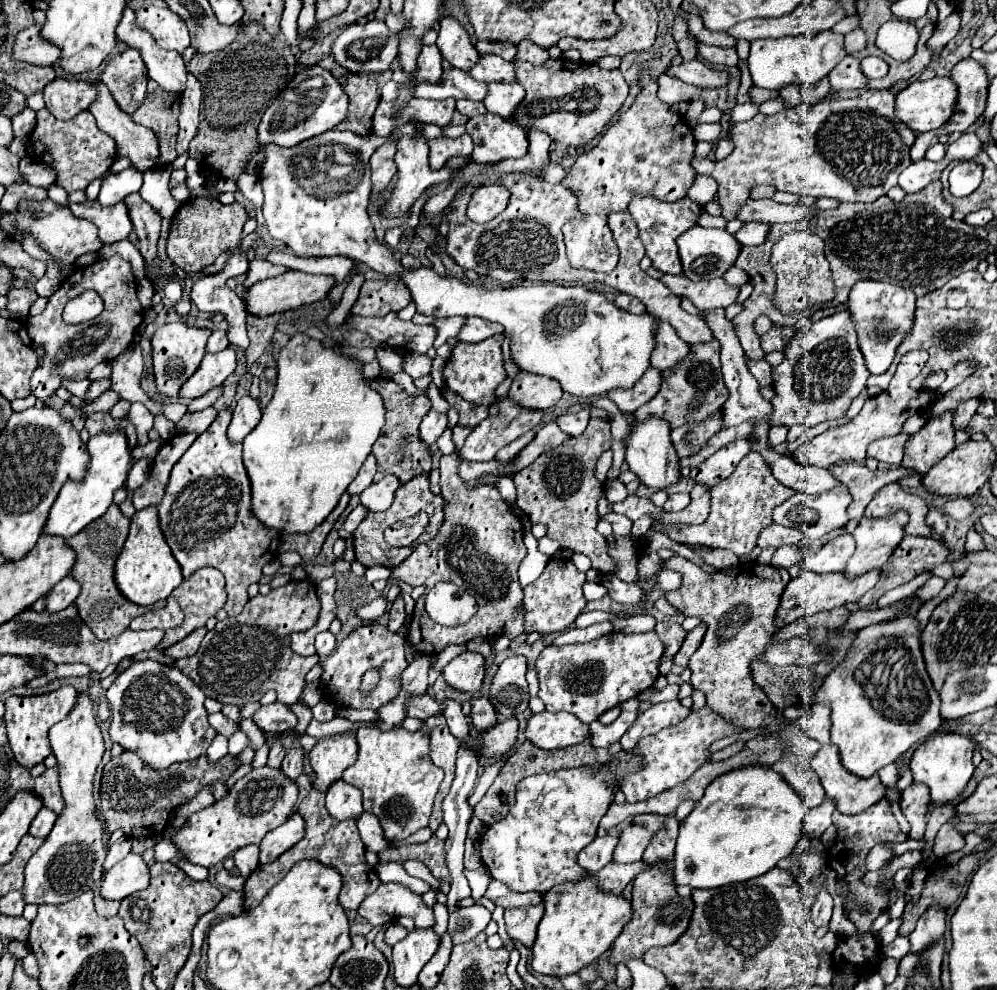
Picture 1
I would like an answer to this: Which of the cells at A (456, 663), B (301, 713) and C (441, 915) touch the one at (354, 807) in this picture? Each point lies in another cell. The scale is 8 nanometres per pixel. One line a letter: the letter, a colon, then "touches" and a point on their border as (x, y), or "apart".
A: apart
B: apart
C: apart

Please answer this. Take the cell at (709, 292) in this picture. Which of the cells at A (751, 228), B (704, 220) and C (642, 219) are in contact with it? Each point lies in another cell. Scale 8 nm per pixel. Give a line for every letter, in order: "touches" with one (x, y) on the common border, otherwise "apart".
A: apart
B: apart
C: touches (673, 274)

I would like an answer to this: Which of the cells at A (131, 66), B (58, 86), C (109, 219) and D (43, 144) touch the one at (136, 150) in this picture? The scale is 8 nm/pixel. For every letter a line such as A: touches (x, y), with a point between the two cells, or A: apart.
A: touches (114, 99)
B: touches (95, 96)
C: apart
D: touches (104, 131)

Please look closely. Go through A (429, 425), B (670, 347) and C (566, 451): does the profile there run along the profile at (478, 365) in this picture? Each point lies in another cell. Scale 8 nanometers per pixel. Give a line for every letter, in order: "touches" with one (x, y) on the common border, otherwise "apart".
A: apart
B: apart
C: apart

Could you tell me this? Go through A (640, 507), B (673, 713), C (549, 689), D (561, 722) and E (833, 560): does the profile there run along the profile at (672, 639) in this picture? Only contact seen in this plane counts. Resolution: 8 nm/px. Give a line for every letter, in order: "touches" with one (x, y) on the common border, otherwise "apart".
A: apart
B: apart
C: touches (660, 640)
D: apart
E: apart

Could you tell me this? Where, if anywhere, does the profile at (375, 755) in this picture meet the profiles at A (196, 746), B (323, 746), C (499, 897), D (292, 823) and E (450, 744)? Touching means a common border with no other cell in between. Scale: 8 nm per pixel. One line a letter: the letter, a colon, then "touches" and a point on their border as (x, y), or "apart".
A: apart
B: touches (356, 757)
C: apart
D: apart
E: touches (440, 770)

